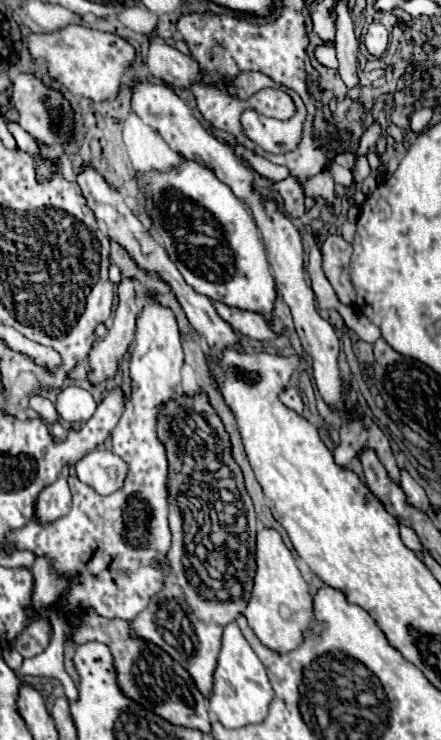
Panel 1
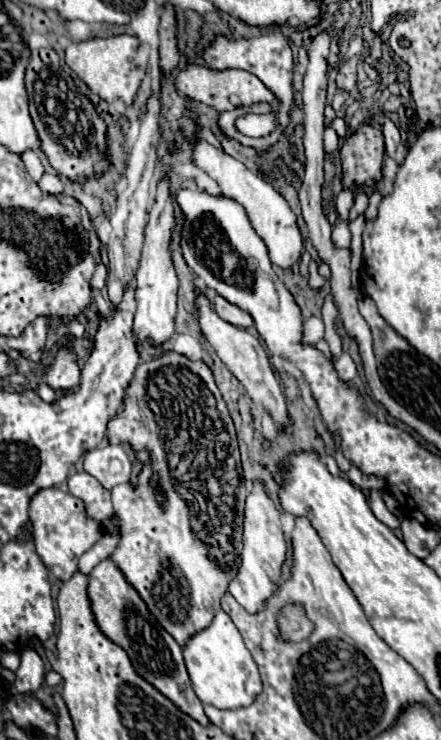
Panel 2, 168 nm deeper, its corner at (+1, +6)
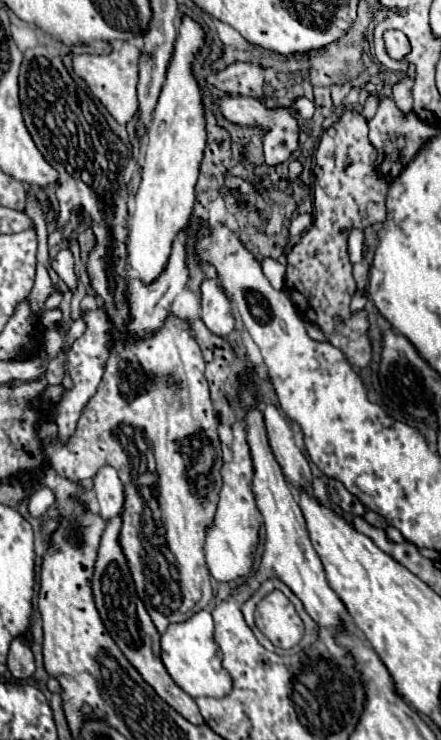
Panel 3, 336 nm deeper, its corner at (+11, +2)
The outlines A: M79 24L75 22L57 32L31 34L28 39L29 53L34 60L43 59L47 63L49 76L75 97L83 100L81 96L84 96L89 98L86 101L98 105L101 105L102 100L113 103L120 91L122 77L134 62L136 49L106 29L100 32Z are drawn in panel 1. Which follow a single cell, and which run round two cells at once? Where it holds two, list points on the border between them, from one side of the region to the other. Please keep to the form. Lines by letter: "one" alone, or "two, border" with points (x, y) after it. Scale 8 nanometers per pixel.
A: one

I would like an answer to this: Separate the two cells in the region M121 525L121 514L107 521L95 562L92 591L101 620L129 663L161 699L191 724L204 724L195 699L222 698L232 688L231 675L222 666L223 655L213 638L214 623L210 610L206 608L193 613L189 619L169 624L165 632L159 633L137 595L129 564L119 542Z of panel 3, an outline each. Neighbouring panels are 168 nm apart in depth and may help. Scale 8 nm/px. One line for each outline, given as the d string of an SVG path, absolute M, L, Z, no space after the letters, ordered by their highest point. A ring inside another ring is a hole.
M121 514L107 521L98 549L92 578L92 591L95 604L105 628L117 643L129 663L139 671L147 684L157 692L161 699L179 712L191 724L204 724L195 699L179 688L169 676L160 658L160 633L153 625L143 601L140 600L130 572L129 564L119 542L122 519Z
M209 608L193 613L183 622L169 624L165 632L160 633L161 662L175 684L193 699L222 698L232 688L231 675L222 666L223 655L213 635L214 623Z

